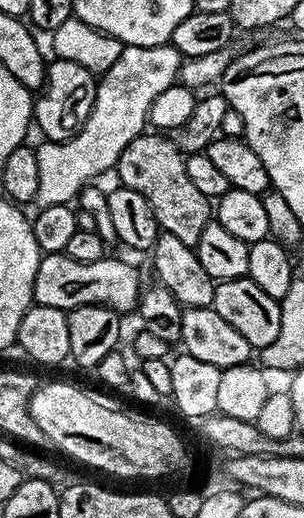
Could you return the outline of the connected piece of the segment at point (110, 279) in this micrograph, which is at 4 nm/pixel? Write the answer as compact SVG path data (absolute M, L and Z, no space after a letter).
M63 252L41 257L32 289L35 305L65 312L79 306L108 306L117 312L135 311L141 293L140 274L130 263L105 256L102 260L94 260L94 264L82 264L78 260L70 260Z

